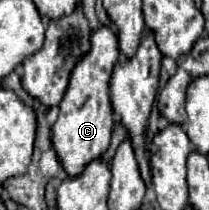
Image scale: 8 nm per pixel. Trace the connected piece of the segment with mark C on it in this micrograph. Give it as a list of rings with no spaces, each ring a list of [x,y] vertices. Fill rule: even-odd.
[[[102,27],[92,33],[90,41],[92,49],[74,67],[74,73],[70,75],[70,85],[60,103],[60,115],[52,127],[52,147],[68,177],[76,177],[90,161],[100,159],[106,153],[106,149],[110,147],[110,133],[114,125],[108,83],[112,69],[120,57],[118,39],[110,27]]]

